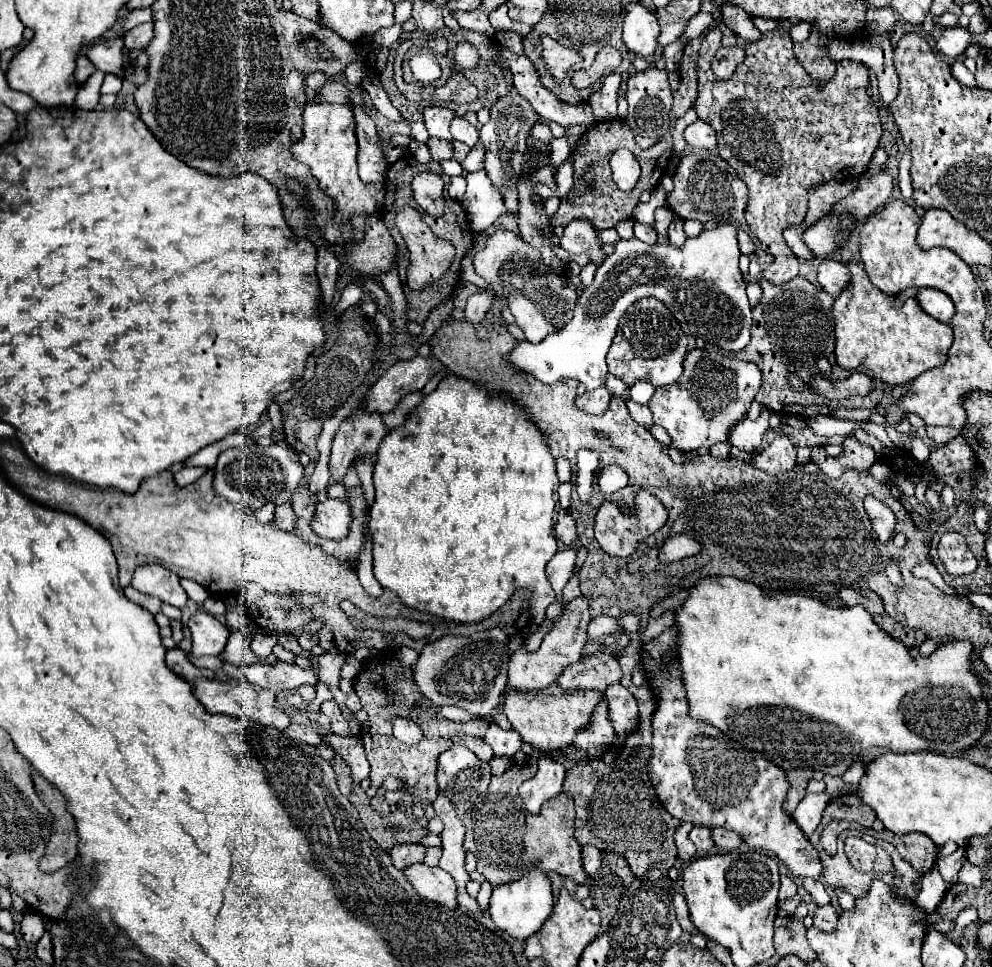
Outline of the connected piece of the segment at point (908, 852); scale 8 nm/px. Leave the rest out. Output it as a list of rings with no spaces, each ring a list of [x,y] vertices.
[[[869,828],[863,831],[875,838],[890,841],[896,847],[896,851],[902,855],[902,859],[908,861],[914,867],[914,871],[918,871],[920,875],[928,873],[936,863],[938,849],[936,849],[936,845],[934,845],[934,841],[930,837],[924,837],[924,833],[894,835],[894,833],[888,833],[886,829],[882,833],[877,833]]]

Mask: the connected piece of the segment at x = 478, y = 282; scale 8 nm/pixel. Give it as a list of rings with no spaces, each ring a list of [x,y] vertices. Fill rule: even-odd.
[[[472,247],[464,256],[461,262],[460,274],[464,281],[473,283],[478,288],[485,289],[488,286],[487,282],[475,272],[473,263],[471,262],[475,252],[476,249]]]

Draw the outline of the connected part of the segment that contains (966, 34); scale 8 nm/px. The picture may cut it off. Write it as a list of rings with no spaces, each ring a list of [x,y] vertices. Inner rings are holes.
[[[966,27],[944,29],[938,39],[938,51],[952,59],[960,57],[968,45],[970,45],[970,31]]]

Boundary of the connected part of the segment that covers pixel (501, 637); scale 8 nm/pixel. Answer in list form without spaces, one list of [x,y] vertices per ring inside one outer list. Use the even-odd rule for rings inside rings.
[[[498,627],[474,633],[470,637],[446,635],[424,647],[418,663],[414,665],[414,683],[434,705],[456,705],[474,717],[494,717],[494,709],[506,689],[508,659],[508,635]]]

